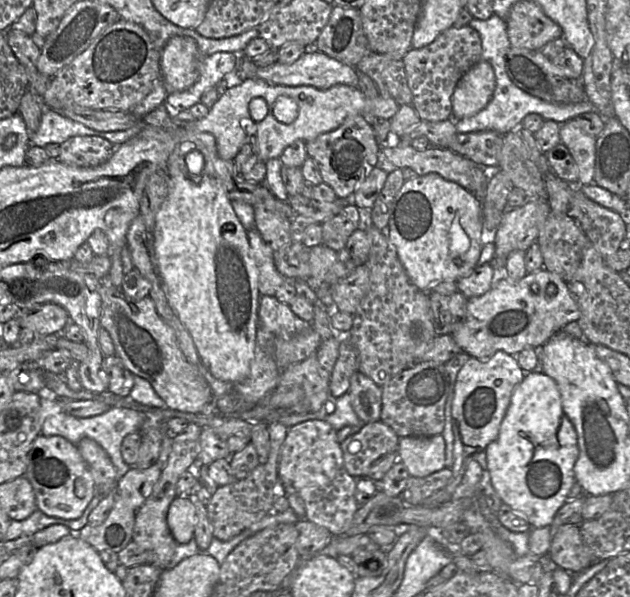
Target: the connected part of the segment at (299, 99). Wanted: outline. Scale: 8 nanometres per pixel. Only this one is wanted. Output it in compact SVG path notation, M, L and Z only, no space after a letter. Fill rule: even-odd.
M248 78L220 95L207 116L195 120L183 127L186 130L211 133L217 144L218 154L225 160L233 160L244 144L251 143L253 150L265 162L279 158L283 151L297 140L311 141L342 125L348 116L360 114L372 126L374 119L390 119L400 105L391 97L381 95L367 99L358 87L337 84L328 89L317 89L310 85L285 86L273 85L259 78ZM280 96L293 98L298 105L298 115L290 123L279 121L274 115L274 106ZM254 98L266 100L268 114L261 121L255 121L250 115L249 105Z

